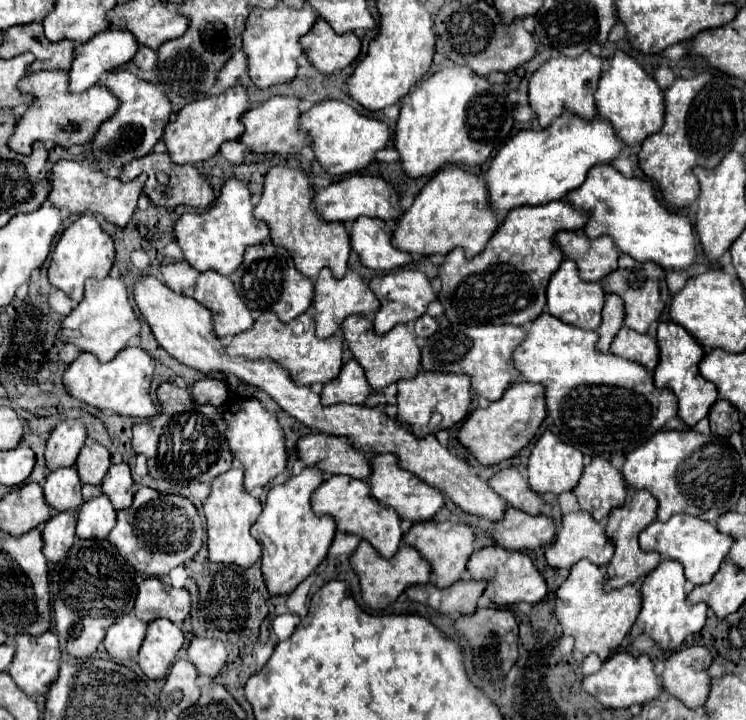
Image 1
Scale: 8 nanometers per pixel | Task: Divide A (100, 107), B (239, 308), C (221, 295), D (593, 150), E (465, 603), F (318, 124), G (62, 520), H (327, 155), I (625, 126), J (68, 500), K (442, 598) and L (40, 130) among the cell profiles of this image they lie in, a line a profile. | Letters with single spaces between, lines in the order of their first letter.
A L
B C
D
E K
F H
G
I
J

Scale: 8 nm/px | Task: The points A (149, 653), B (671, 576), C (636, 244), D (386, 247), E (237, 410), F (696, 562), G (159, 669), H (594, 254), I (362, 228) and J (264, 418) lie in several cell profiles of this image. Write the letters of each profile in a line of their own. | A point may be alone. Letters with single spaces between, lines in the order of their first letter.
A G
B
C
D I
E J
F
H

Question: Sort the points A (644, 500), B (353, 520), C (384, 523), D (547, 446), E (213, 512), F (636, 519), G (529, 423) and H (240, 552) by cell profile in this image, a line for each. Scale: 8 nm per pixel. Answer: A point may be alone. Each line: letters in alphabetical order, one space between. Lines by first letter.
A F
B C
D
E H
G

